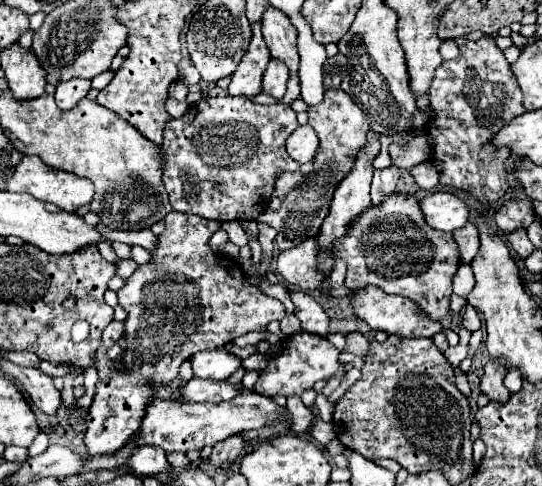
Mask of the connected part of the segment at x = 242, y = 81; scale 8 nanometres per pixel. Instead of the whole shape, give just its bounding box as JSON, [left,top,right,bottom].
[227,24,271,96]

